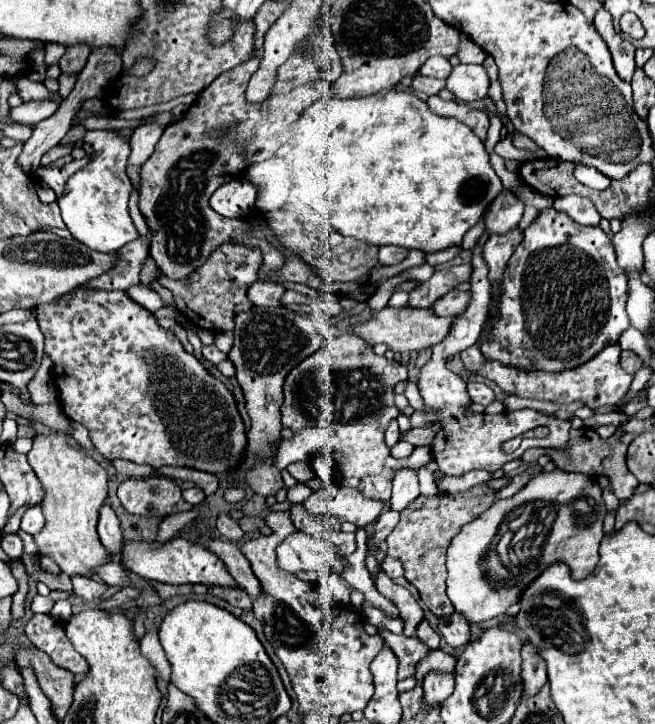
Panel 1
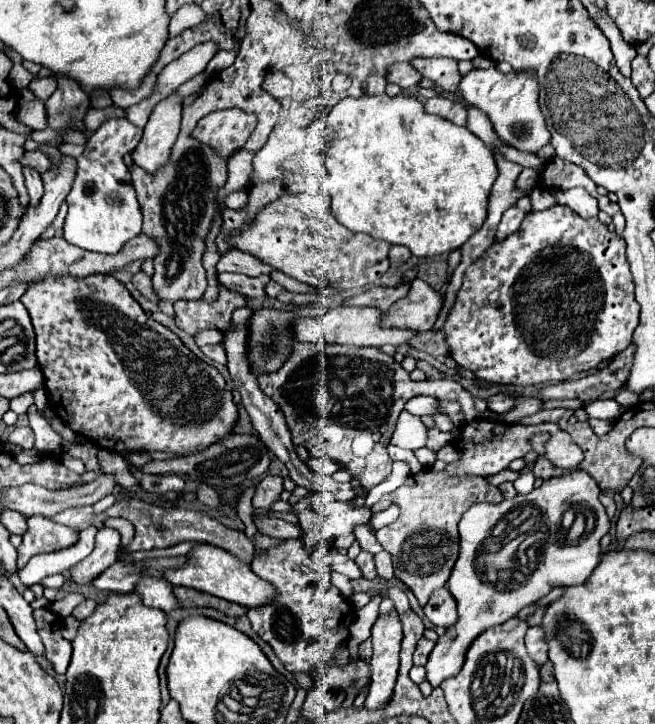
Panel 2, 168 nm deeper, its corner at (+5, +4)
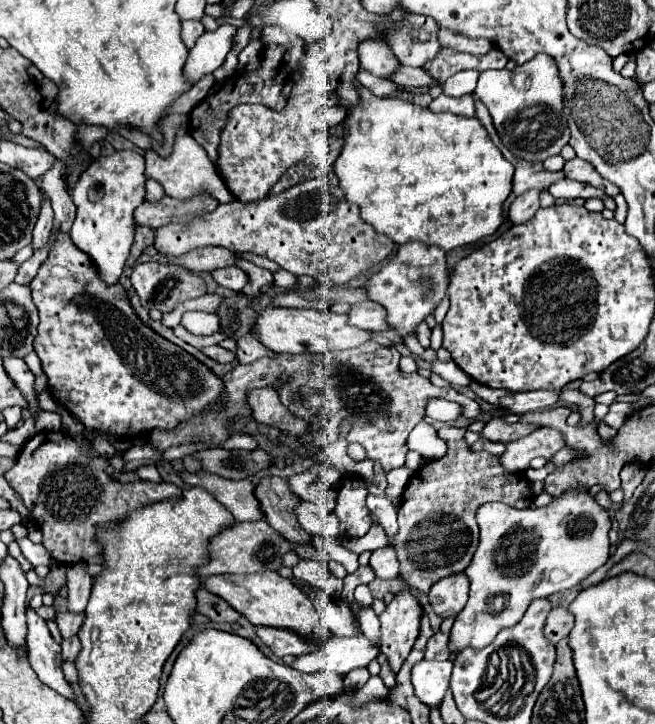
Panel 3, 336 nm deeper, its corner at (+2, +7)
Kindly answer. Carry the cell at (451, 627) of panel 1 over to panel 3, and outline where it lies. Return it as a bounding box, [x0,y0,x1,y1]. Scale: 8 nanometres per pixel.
[427,572,469,618]

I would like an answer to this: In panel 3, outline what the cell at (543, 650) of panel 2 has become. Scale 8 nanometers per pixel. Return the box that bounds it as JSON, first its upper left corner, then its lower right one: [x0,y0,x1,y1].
[543,608,573,646]

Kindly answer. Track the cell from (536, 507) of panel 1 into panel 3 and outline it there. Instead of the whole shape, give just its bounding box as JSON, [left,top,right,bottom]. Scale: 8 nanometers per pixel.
[449,488,611,660]

